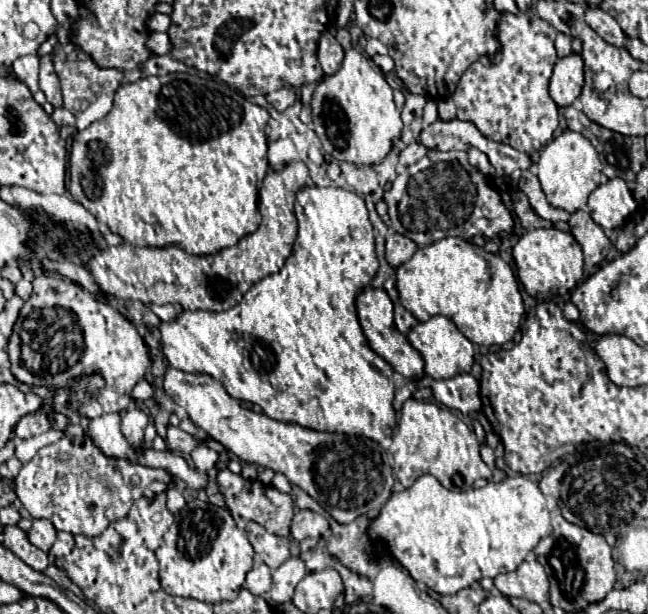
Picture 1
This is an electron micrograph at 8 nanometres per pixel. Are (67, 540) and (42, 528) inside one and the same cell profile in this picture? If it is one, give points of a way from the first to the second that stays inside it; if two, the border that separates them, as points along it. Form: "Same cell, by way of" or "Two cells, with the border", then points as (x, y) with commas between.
Two cells, with the border (49, 553), (51, 547), (55, 544), (55, 541), (57, 540), (58, 532)

